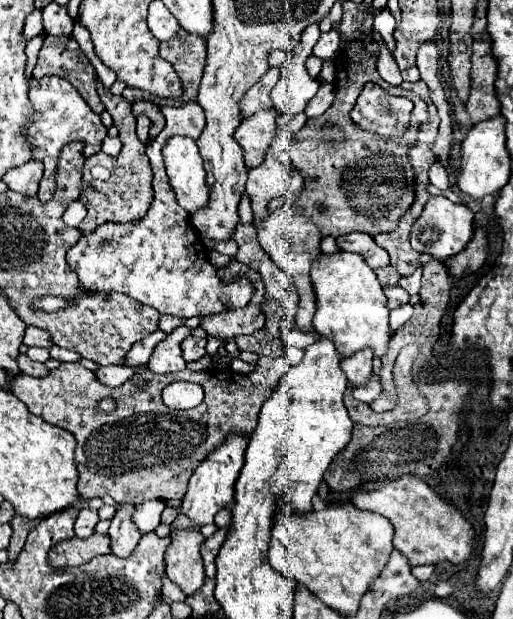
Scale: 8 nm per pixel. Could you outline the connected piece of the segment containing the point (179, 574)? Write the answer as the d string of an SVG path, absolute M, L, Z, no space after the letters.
M172 529L172 543L168 547L166 573L186 595L194 595L204 585L204 565L200 547L206 537L192 529Z

